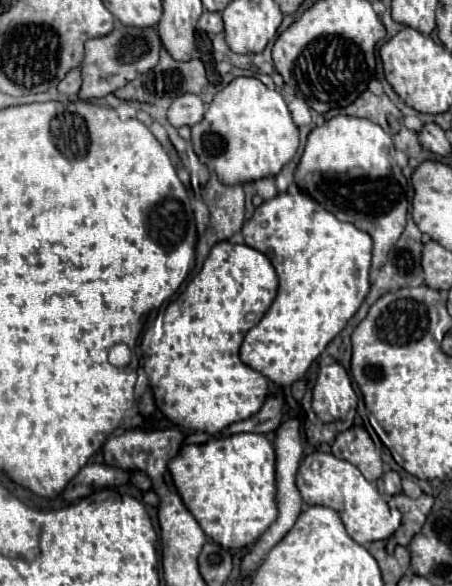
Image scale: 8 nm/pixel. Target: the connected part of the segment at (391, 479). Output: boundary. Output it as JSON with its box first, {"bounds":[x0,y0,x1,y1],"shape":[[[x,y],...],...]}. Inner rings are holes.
{"bounds":[378,471,400,495],"shape":[[[388,471],[388,473],[384,475],[384,481],[382,481],[382,479],[378,481],[378,485],[382,485],[382,483],[384,483],[384,491],[386,491],[388,495],[394,495],[394,493],[398,493],[398,491],[400,491],[398,475],[396,475],[394,471]]]}

